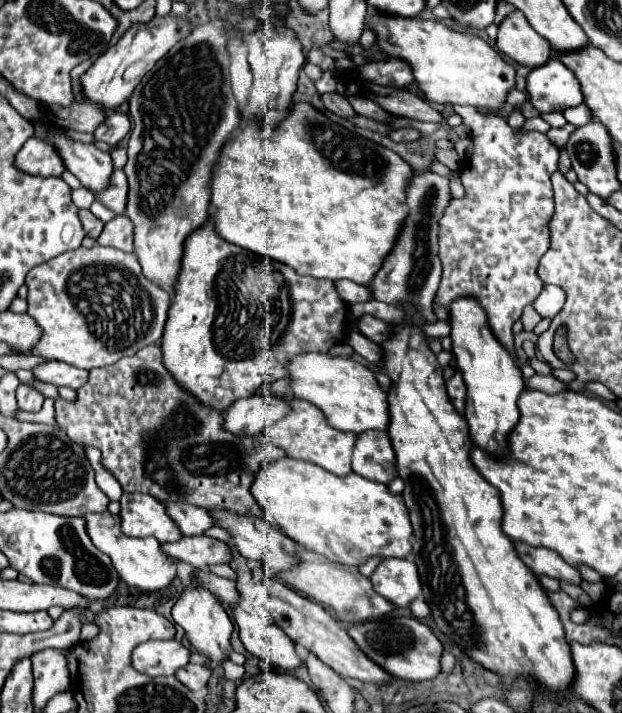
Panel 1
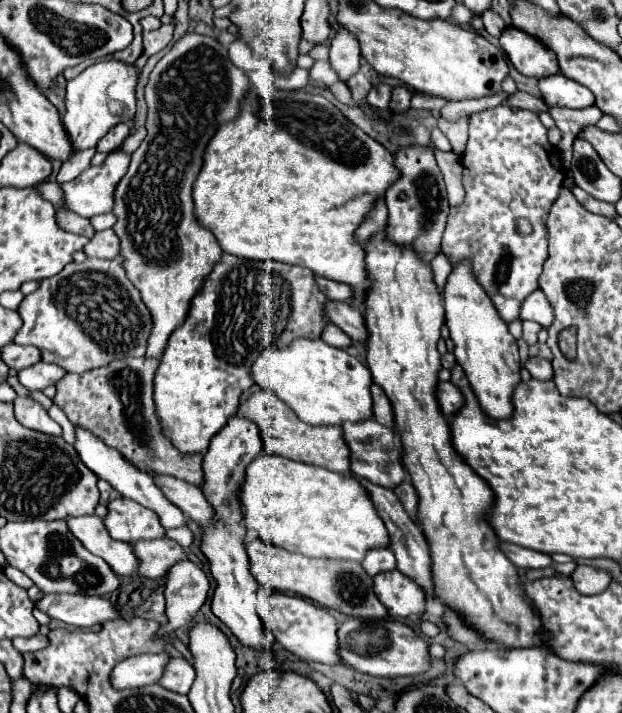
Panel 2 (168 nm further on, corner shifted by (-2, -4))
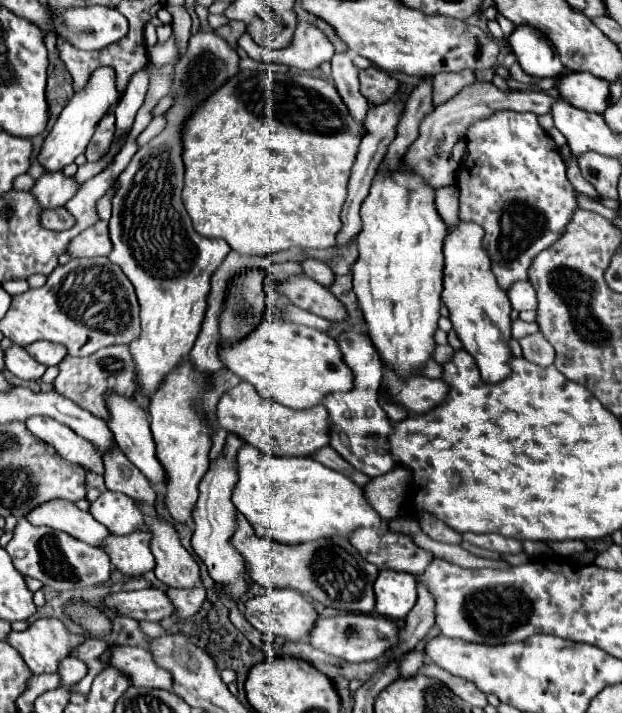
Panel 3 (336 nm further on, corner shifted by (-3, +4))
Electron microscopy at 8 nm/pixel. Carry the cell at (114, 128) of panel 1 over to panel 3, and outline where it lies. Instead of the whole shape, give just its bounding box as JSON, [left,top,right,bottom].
[84,114,116,162]

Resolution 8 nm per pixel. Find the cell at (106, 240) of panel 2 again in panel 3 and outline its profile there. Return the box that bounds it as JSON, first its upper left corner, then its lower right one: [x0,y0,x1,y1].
[68,222,112,258]

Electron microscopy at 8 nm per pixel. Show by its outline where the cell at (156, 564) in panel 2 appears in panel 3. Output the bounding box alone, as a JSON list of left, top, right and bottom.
[100,532,154,576]

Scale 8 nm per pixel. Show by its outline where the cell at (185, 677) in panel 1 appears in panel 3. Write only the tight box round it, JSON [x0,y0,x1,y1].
[108,642,172,690]

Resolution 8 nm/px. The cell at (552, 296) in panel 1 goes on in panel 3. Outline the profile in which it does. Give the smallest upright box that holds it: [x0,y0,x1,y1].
[508,280,538,312]

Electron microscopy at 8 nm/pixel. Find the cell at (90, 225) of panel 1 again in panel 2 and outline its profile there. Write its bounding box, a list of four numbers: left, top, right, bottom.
[57,210,95,238]

